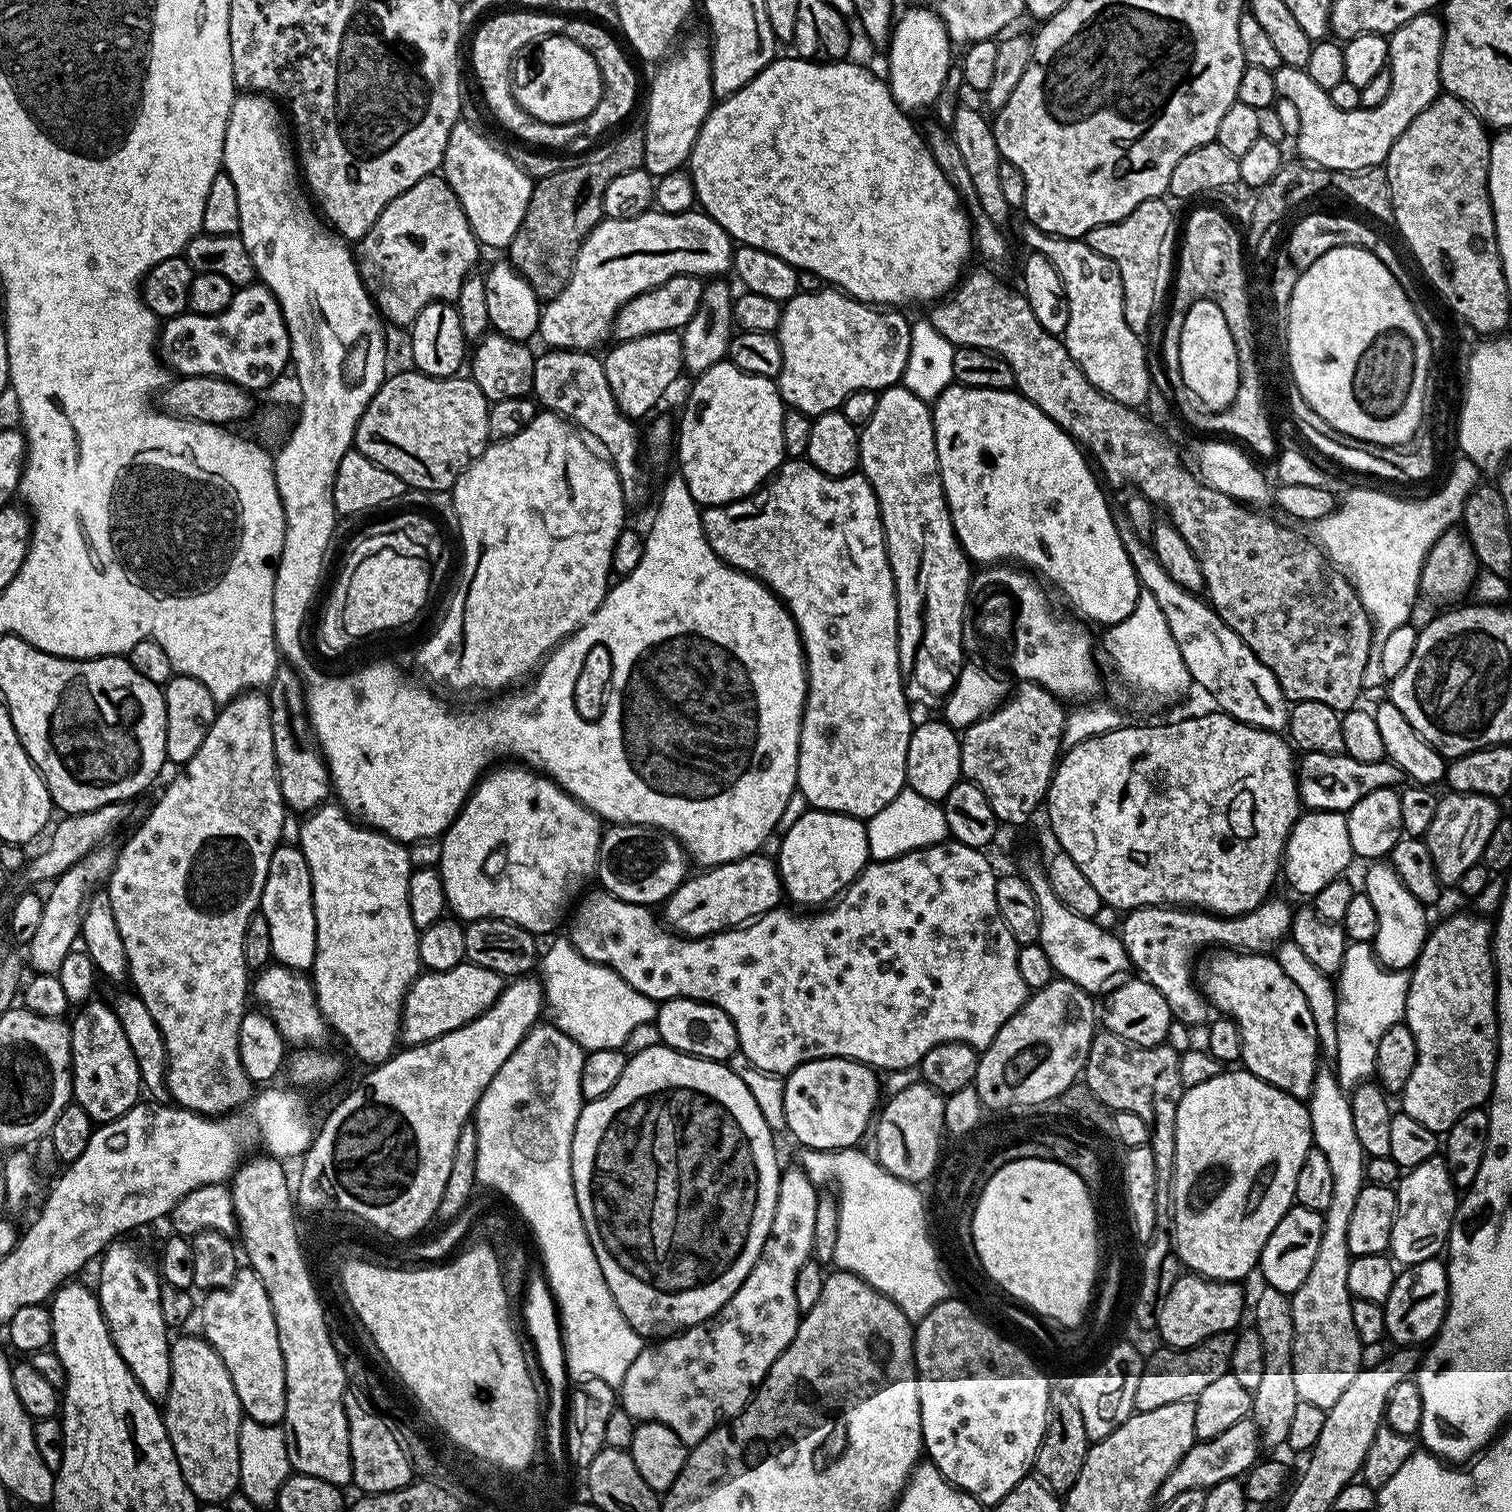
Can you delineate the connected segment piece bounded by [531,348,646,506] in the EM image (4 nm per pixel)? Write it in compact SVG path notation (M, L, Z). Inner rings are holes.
M554 348L539 353L534 362L534 382L531 395L538 401L541 409L556 413L571 422L585 437L597 440L603 451L610 457L620 479L624 491L624 501L632 506L643 500L646 494L646 478L640 470L640 456L642 460L642 436L636 433L633 417L620 412L618 402L614 402L614 394L610 394L610 382L606 382L606 370L603 359L591 351L575 352L573 348Z

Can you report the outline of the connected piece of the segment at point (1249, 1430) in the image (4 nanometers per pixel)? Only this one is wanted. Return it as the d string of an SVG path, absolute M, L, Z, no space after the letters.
M1249 1418L1242 1422L1234 1422L1234 1426L1230 1426L1230 1430L1222 1430L1218 1438L1199 1441L1193 1444L1190 1450L1186 1450L1184 1457L1164 1479L1164 1484L1158 1493L1159 1499L1169 1500L1175 1498L1177 1494L1182 1494L1182 1490L1199 1488L1207 1490L1213 1488L1218 1482L1243 1477L1244 1473L1256 1463L1261 1452L1260 1431L1256 1428L1255 1420Z

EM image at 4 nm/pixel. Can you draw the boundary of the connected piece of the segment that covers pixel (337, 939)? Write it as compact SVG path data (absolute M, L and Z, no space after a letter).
M336 802L326 803L305 815L300 830L298 847L310 870L316 919L316 957L310 969L316 1004L329 1029L348 1043L349 1050L358 1059L365 1060L368 1066L383 1064L401 1043L400 1019L404 1017L404 999L408 987L422 972L418 954L420 938L410 918L408 901L410 874L414 870L412 857L399 840L391 840L384 832L357 822Z

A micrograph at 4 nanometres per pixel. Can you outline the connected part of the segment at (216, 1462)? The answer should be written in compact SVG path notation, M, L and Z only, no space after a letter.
M203 1335L180 1336L171 1341L170 1382L168 1395L162 1401L162 1415L166 1434L174 1454L178 1458L178 1466L182 1470L182 1478L186 1486L190 1486L201 1505L223 1505L238 1491L240 1486L240 1455L238 1454L238 1434L242 1413L238 1394L234 1390L234 1382L230 1382L230 1374L218 1358L218 1354L204 1339Z

